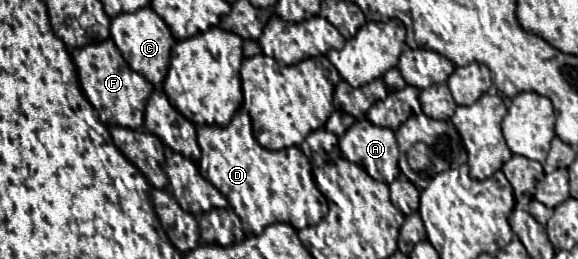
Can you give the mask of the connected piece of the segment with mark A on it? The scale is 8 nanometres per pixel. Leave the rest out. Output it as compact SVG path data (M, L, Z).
M366 118L356 120L346 130L346 134L340 136L340 152L342 152L342 156L346 160L350 160L354 164L360 164L374 180L380 180L380 182L390 184L400 174L400 170L398 170L398 144L396 144L394 132L390 128L374 126Z

